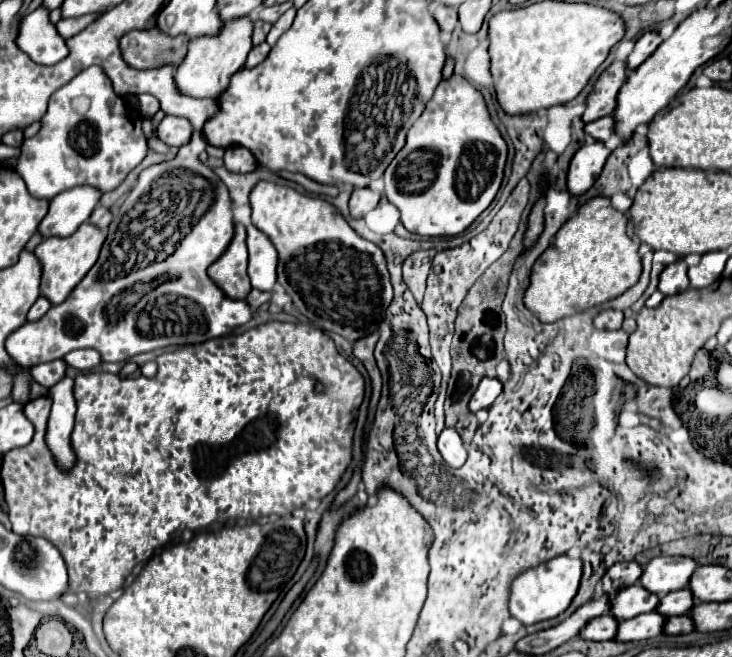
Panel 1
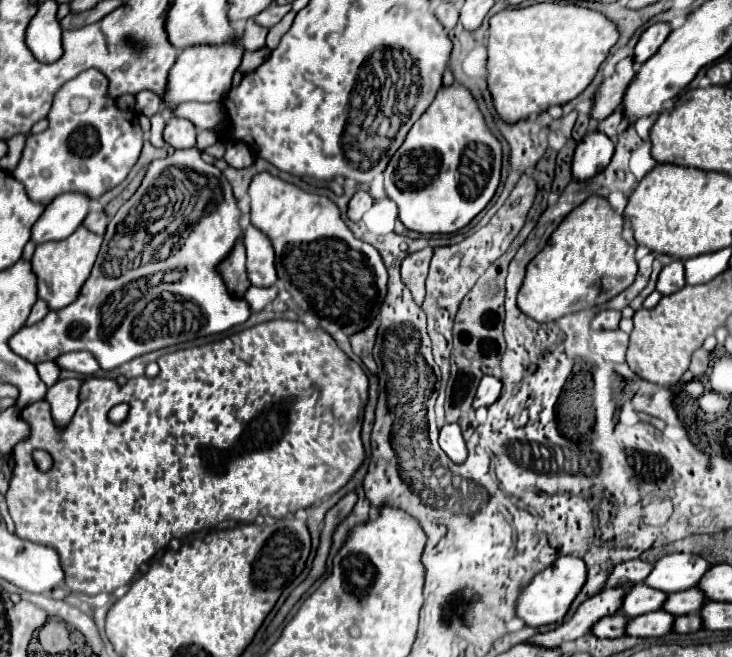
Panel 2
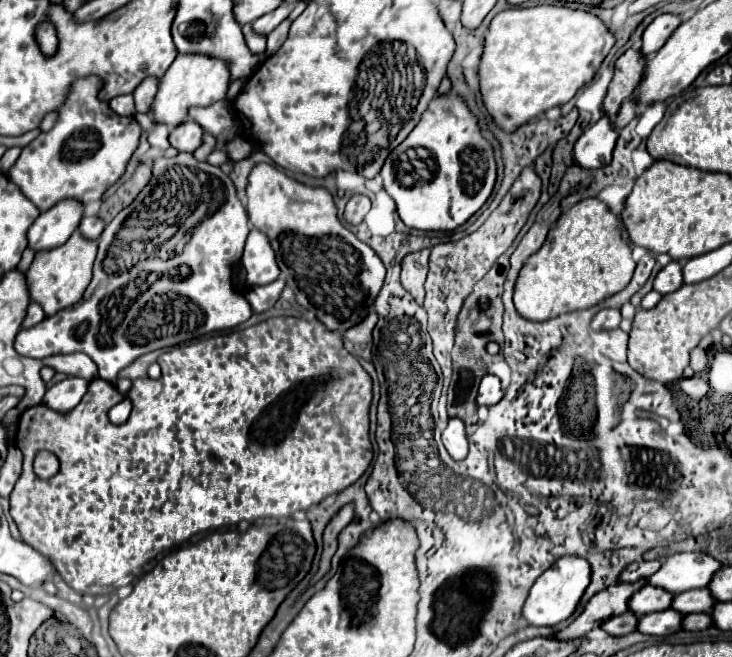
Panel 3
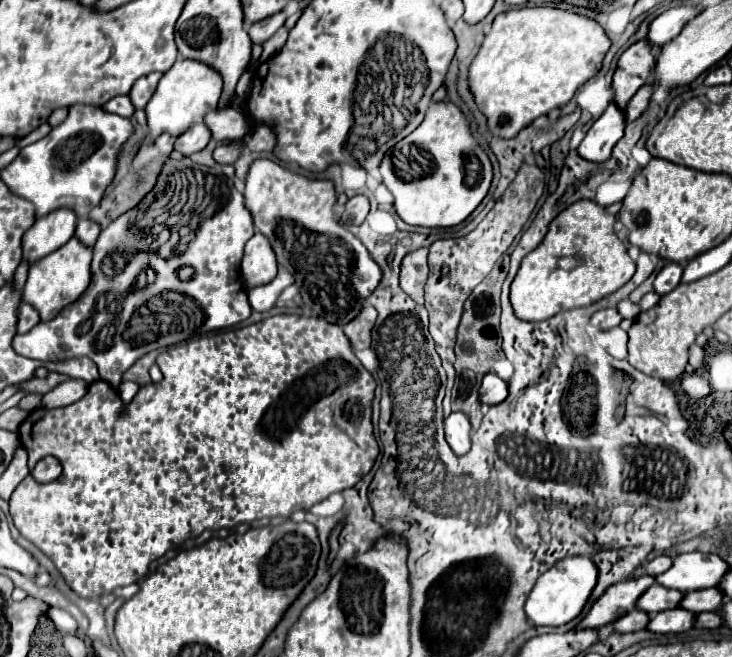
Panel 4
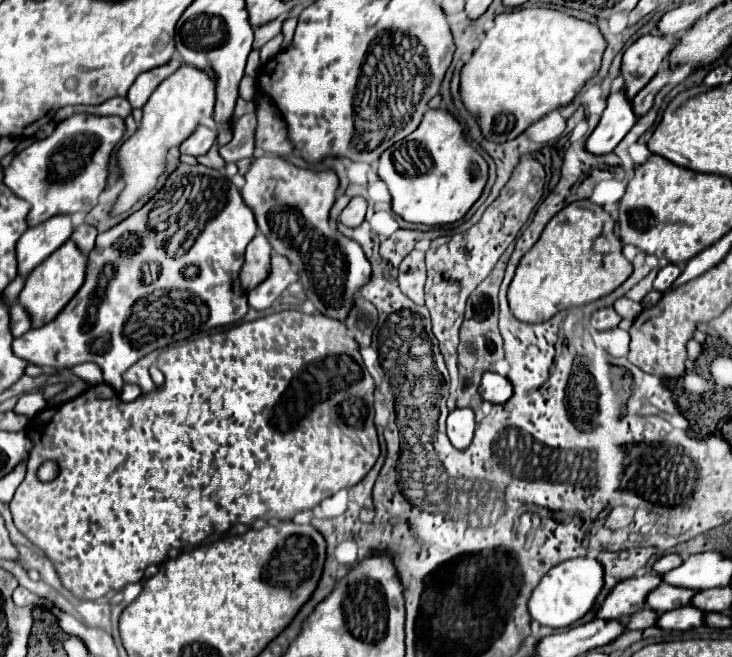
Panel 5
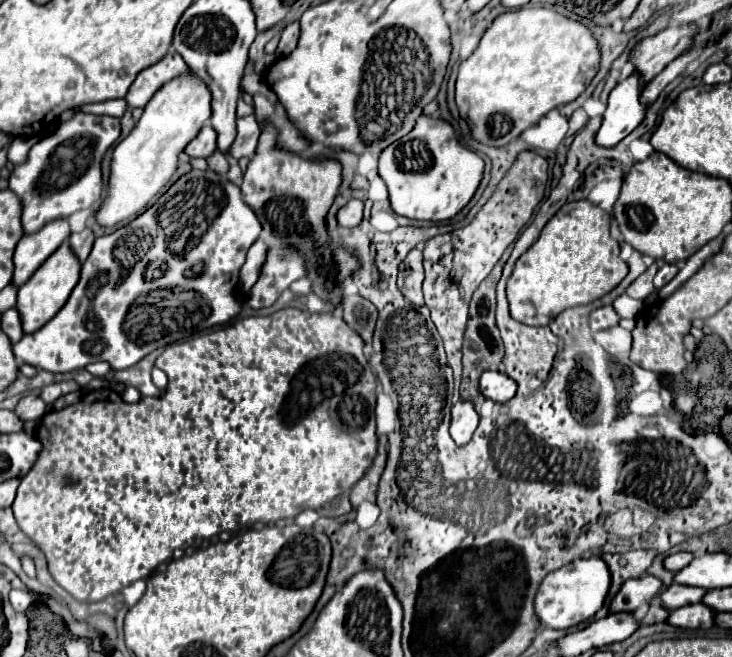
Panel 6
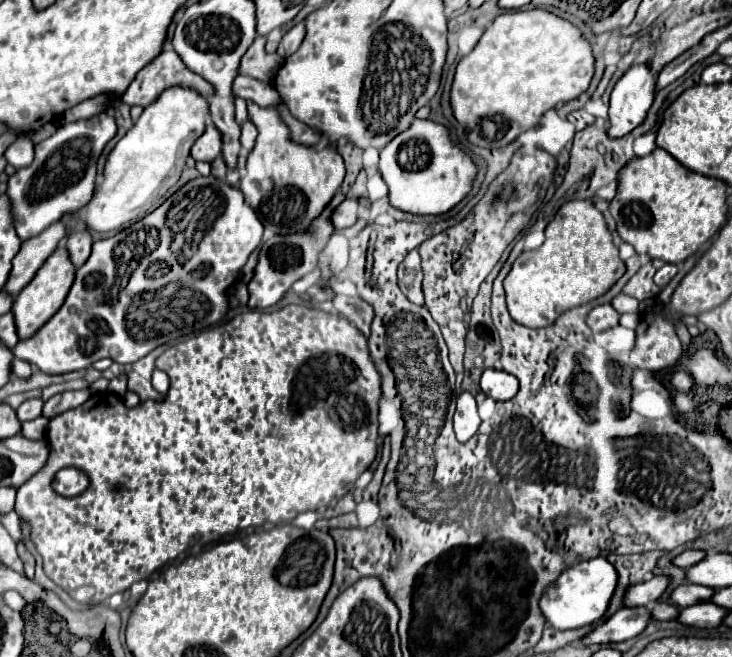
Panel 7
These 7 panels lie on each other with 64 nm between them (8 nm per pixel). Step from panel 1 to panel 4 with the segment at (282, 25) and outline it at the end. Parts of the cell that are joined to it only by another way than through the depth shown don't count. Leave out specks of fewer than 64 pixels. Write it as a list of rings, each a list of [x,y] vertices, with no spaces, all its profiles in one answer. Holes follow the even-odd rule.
[[[282,26],[268,42],[264,42],[262,44],[262,56],[260,56],[260,62],[266,62],[268,58],[272,58],[274,54],[278,54],[278,50],[284,46],[284,42],[286,42],[286,38],[288,38],[288,30]]]

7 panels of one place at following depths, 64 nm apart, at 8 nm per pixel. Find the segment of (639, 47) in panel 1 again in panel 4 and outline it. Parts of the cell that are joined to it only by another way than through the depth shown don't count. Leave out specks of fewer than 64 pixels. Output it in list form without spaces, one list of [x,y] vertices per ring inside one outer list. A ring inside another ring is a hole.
[[[678,6],[672,10],[666,10],[660,14],[652,24],[648,32],[648,40],[654,42],[656,46],[662,46],[670,40],[674,40],[680,30],[696,16],[700,14],[700,6]]]

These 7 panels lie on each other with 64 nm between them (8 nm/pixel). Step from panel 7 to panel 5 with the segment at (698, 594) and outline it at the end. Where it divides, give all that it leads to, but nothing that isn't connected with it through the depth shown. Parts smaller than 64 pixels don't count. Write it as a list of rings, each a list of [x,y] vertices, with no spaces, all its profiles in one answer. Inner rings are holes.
[[[662,582],[662,586],[652,590],[652,594],[648,596],[648,606],[652,610],[656,610],[658,614],[660,612],[668,612],[668,610],[674,610],[676,606],[692,604],[694,594],[696,594],[696,590],[676,588],[676,586],[670,586],[670,584]]]

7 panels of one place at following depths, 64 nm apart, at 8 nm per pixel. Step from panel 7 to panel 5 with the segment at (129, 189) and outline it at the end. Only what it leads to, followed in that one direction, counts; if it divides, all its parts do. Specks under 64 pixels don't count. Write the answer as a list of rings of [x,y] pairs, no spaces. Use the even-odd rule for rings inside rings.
[[[186,64],[156,88],[156,92],[144,106],[144,116],[138,130],[118,148],[116,158],[124,188],[120,190],[116,202],[112,204],[110,216],[126,214],[144,196],[152,196],[156,192],[158,180],[166,174],[166,158],[170,148],[174,146],[178,148],[198,128],[202,120],[214,114],[214,102],[216,92],[212,86],[212,78]]]

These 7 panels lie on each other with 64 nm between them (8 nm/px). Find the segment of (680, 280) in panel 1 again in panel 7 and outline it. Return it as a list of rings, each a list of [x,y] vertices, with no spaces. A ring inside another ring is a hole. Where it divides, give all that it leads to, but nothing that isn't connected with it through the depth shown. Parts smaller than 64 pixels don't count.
[[[664,264],[664,266],[656,272],[654,282],[656,282],[660,288],[664,288],[664,286],[668,286],[668,282],[670,282],[676,274],[678,274],[678,266],[676,266],[676,264]]]

